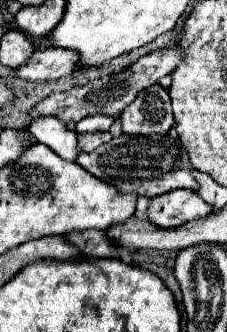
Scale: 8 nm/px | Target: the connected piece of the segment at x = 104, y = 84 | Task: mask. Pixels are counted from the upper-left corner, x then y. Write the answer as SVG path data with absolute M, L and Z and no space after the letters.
M179 43L169 45L165 49L159 49L159 51L153 51L153 53L147 53L139 61L135 61L133 65L129 65L127 69L123 69L121 73L105 75L101 79L89 81L87 85L77 85L77 87L73 87L69 91L63 91L63 93L51 93L41 103L37 103L31 109L29 115L31 115L31 119L35 119L39 115L55 115L63 123L69 123L69 121L77 123L79 119L89 117L89 115L111 115L111 117L119 117L121 111L123 111L123 107L127 107L141 89L157 83L161 77L173 73L173 69L177 67L177 63L179 63L181 57L183 57L183 49L179 47Z

